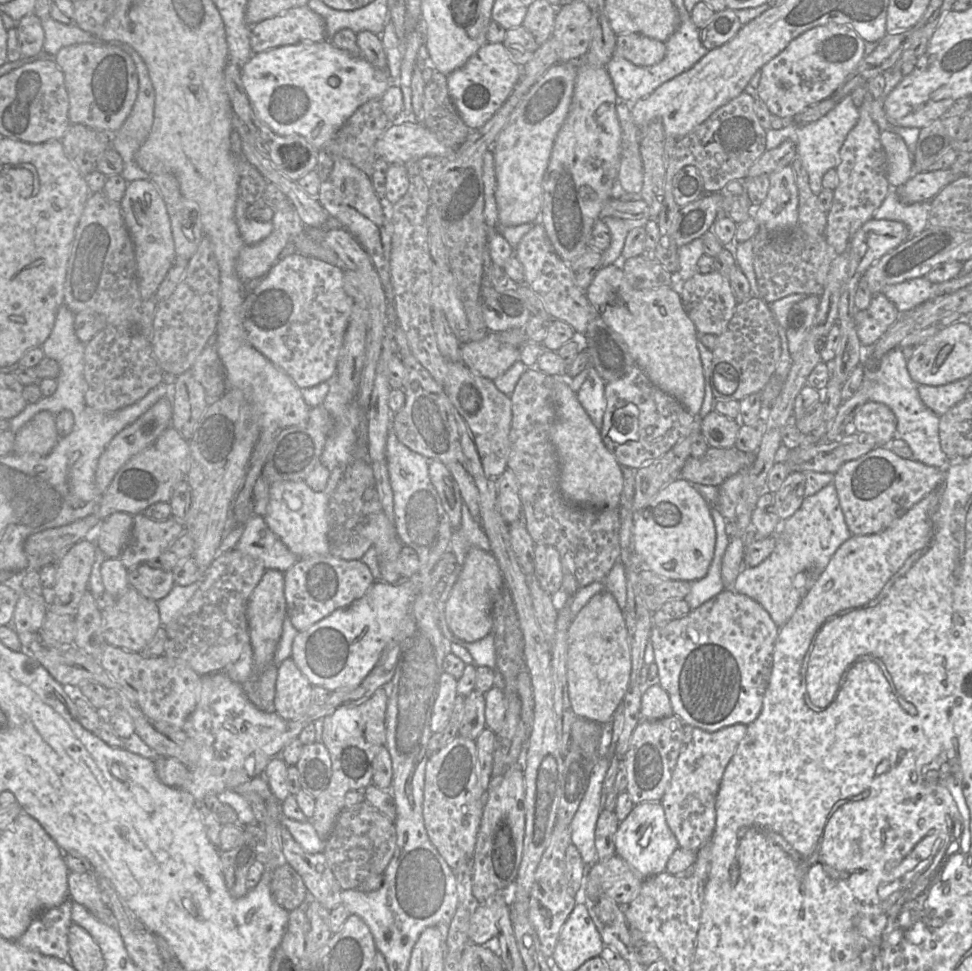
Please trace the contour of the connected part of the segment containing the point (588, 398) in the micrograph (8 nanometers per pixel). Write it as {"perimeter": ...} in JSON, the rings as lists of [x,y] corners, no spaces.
{"perimeter":[[[594,368],[589,370],[586,380],[577,392],[577,399],[589,415],[594,426],[600,430],[606,408],[605,382]]]}

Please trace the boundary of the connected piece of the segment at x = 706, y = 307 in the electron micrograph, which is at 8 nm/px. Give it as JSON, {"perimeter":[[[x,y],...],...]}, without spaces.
{"perimeter":[[[718,271],[707,274],[698,272],[679,286],[678,293],[686,314],[699,334],[719,336],[725,332],[738,304],[728,276]]]}

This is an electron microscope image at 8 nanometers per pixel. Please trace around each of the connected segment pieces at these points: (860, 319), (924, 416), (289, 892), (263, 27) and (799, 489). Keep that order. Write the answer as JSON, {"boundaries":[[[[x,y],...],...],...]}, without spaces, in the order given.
{"boundaries":[[[[883,293],[873,294],[869,307],[856,311],[856,331],[865,351],[872,348],[899,314],[895,305]]],[[[897,347],[881,357],[874,364],[868,357],[865,366],[864,379],[872,382],[869,401],[887,405],[894,413],[897,420],[896,436],[904,440],[910,447],[913,457],[925,465],[944,469],[950,460],[943,452],[939,439],[939,416],[930,410],[921,400],[917,387],[907,370],[907,359],[902,349]]],[[[287,862],[274,869],[270,891],[274,901],[287,911],[298,908],[309,894],[301,876]]],[[[303,5],[252,26],[250,46],[255,54],[279,46],[325,39],[328,38],[324,19],[308,5]]],[[[791,472],[773,495],[774,513],[781,520],[791,517],[801,506],[804,498],[805,473]]]]}

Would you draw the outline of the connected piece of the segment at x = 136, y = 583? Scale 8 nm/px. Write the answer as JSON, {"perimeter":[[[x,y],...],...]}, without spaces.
{"perimeter":[[[144,561],[127,570],[130,587],[154,601],[165,597],[175,585],[172,568],[159,561]]]}

